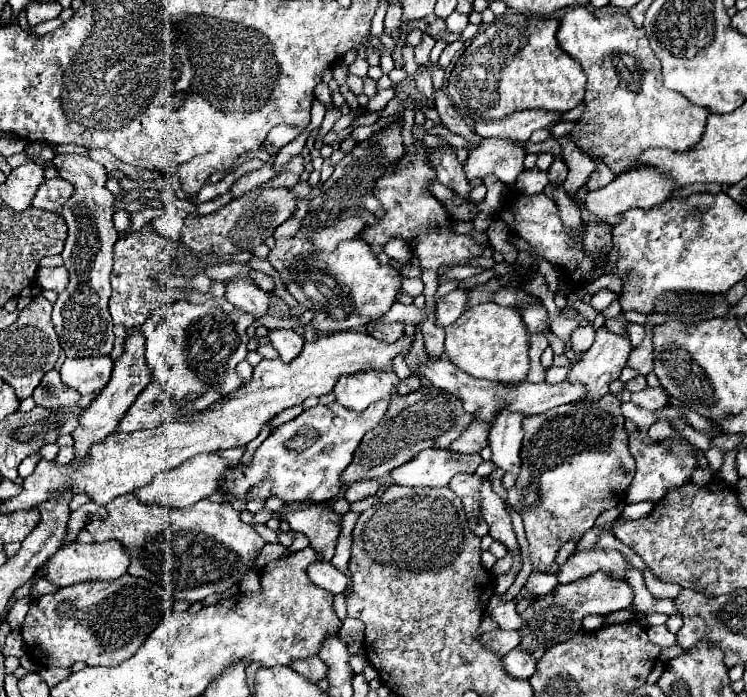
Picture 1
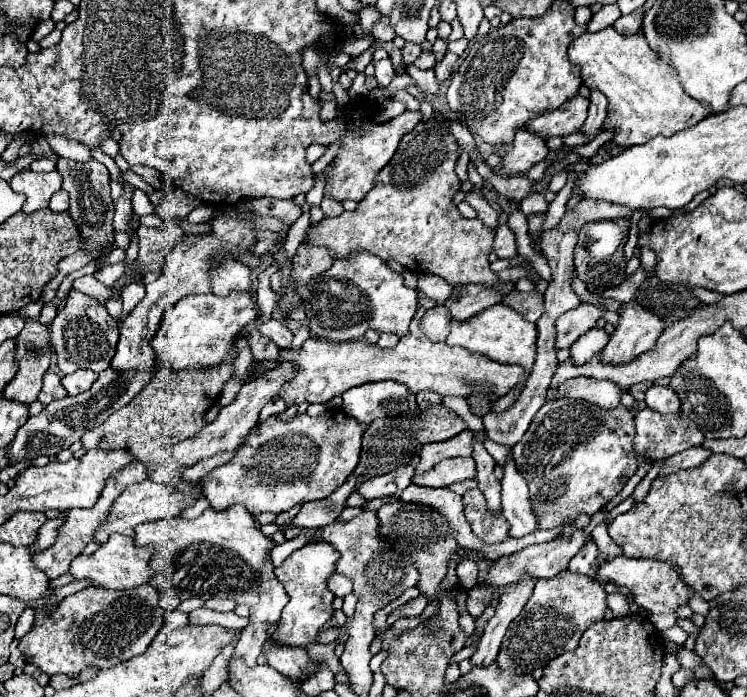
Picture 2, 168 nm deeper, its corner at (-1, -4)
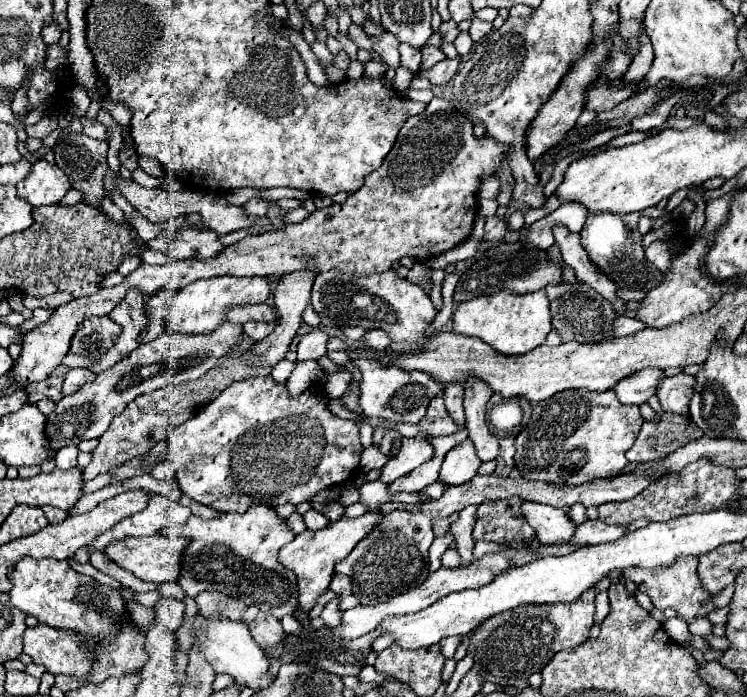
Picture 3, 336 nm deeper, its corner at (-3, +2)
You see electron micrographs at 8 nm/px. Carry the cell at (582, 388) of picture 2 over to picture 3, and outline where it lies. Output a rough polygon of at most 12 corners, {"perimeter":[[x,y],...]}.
{"perimeter":[[644,368],[612,388],[622,404],[646,404],[664,370]]}

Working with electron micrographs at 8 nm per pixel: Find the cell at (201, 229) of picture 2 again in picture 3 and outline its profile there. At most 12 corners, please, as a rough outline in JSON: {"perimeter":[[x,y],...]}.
{"perimeter":[[253,199],[245,205],[249,216],[267,214],[270,202]]}

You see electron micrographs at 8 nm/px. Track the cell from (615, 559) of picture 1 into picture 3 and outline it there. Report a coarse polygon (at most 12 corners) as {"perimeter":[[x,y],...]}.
{"perimeter":[[698,558],[672,568],[622,574],[658,610],[690,622],[716,606],[702,586]]}

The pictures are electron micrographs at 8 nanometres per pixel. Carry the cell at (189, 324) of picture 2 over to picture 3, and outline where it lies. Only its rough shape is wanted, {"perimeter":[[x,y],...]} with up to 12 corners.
{"perimeter":[[216,276],[172,298],[170,330],[204,334],[236,304],[272,294],[266,276]]}

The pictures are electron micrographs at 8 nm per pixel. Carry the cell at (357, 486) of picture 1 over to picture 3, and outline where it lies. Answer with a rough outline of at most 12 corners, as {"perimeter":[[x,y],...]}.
{"perimeter":[[402,438],[398,456],[382,468],[380,480],[396,478],[428,462],[428,438]]}

